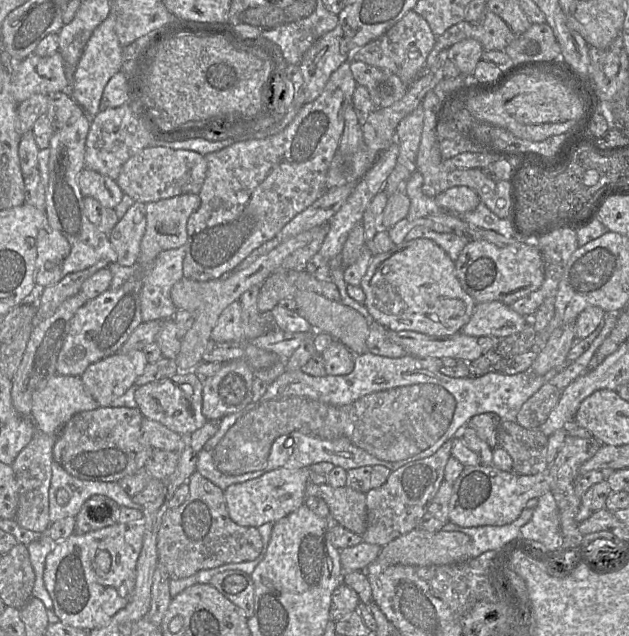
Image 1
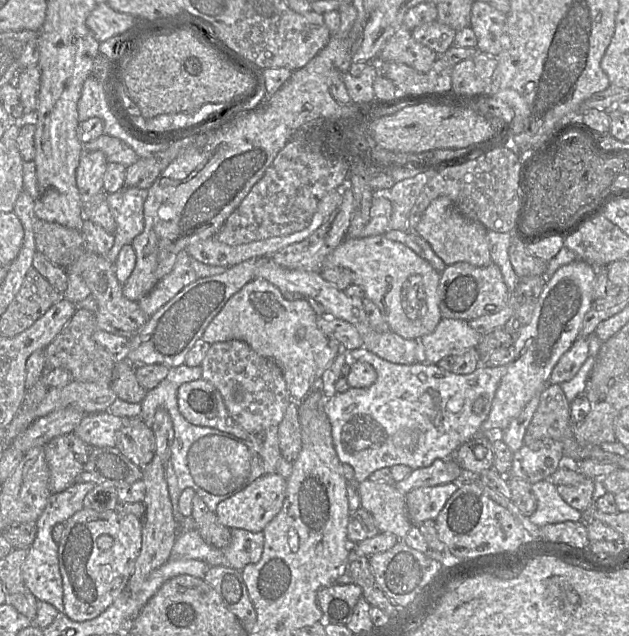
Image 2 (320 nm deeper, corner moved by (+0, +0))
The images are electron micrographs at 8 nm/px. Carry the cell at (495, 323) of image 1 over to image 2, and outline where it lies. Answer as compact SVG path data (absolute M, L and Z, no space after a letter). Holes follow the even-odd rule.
M442 318L432 333L418 340L422 348L422 361L437 364L446 356L459 356L476 348L482 335L471 328L468 322Z

